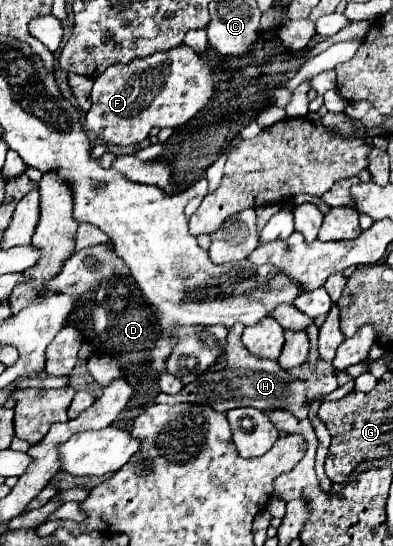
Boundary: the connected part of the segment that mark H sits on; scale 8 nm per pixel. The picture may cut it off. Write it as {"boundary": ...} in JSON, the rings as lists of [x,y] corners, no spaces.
{"boundary":[[[234,324],[234,328],[228,330],[228,340],[224,354],[206,370],[198,380],[192,384],[186,384],[178,394],[158,394],[156,402],[162,404],[178,404],[178,402],[194,402],[194,404],[208,404],[214,410],[226,412],[238,406],[252,406],[252,408],[282,408],[292,412],[296,418],[308,416],[308,404],[306,404],[306,384],[292,378],[286,370],[278,366],[274,360],[260,360],[244,348],[240,336],[244,326]]]}

